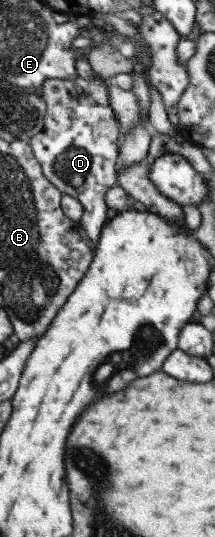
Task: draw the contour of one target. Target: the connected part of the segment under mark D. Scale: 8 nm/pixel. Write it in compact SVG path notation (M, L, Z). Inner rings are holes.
M77 76L73 80L51 78L51 80L43 82L38 92L45 100L45 118L43 119L42 130L27 141L41 165L45 178L63 194L76 198L83 205L83 216L79 221L85 229L88 246L94 248L107 220L108 206L105 203L107 190L118 184L118 140L122 136L121 124L115 118L115 110L109 104L107 81L99 76L95 76L91 80L81 78L81 76Z

